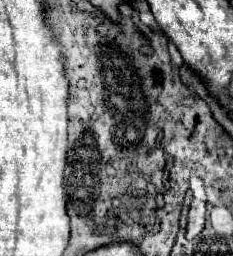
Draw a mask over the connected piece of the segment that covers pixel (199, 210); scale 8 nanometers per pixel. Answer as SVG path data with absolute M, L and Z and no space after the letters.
M193 198L191 208L189 208L189 222L187 222L187 238L195 238L203 226L205 226L205 208L207 202L201 202L197 198Z

